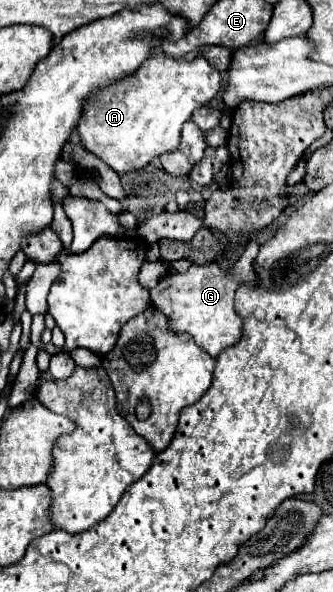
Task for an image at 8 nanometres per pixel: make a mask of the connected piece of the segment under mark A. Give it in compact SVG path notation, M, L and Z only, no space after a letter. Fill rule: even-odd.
M166 54L152 56L140 64L140 68L114 84L90 94L86 102L82 102L82 116L76 126L80 134L80 142L86 152L98 156L104 164L108 164L116 174L126 174L144 168L154 158L172 152L180 144L180 130L186 120L190 120L192 112L200 106L206 106L222 88L222 76L218 70L210 68L204 58L196 56L192 60L176 60Z

